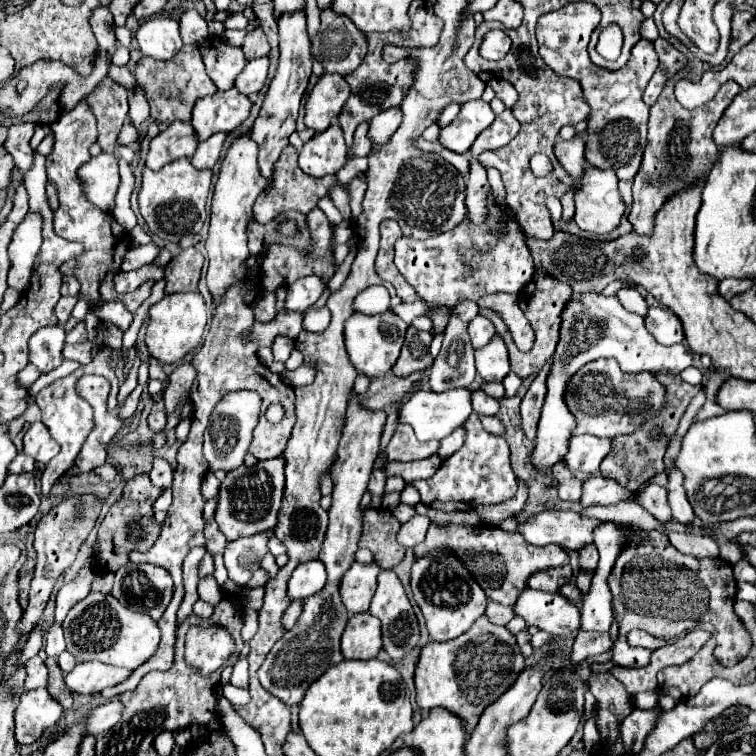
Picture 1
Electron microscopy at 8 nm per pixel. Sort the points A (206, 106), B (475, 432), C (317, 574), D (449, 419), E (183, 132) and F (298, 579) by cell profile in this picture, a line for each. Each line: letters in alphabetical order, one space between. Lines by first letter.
A
B
C F
D
E

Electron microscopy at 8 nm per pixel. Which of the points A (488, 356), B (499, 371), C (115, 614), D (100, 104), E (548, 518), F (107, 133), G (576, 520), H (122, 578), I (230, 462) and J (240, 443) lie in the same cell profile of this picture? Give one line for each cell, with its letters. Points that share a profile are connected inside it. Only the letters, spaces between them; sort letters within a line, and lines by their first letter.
A B
C
D F
E G
H
I J

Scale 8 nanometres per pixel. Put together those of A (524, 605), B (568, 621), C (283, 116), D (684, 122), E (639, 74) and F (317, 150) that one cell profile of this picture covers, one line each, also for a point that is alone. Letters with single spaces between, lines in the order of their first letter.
A B
C
D
E
F

